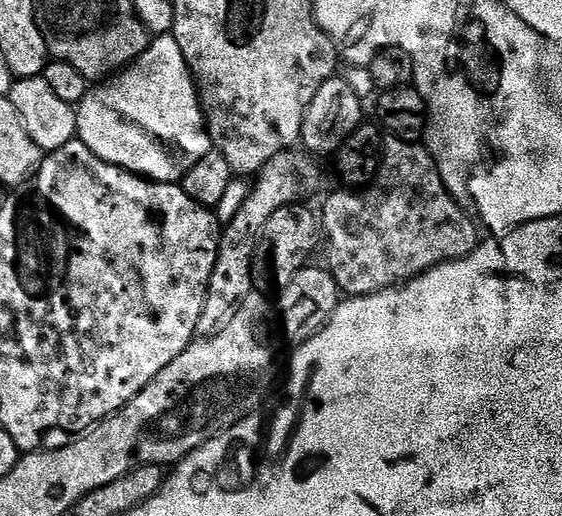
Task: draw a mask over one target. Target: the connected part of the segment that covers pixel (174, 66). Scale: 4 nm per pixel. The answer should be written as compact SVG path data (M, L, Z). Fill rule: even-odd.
M172 33L158 35L150 42L149 48L133 60L128 67L117 72L108 81L90 86L83 101L76 104L77 138L91 153L103 161L125 171L131 171L155 183L175 183L185 178L185 174L209 150L209 132L205 129L205 115L201 112L201 102L197 100L197 85L189 72L183 49L175 41Z

